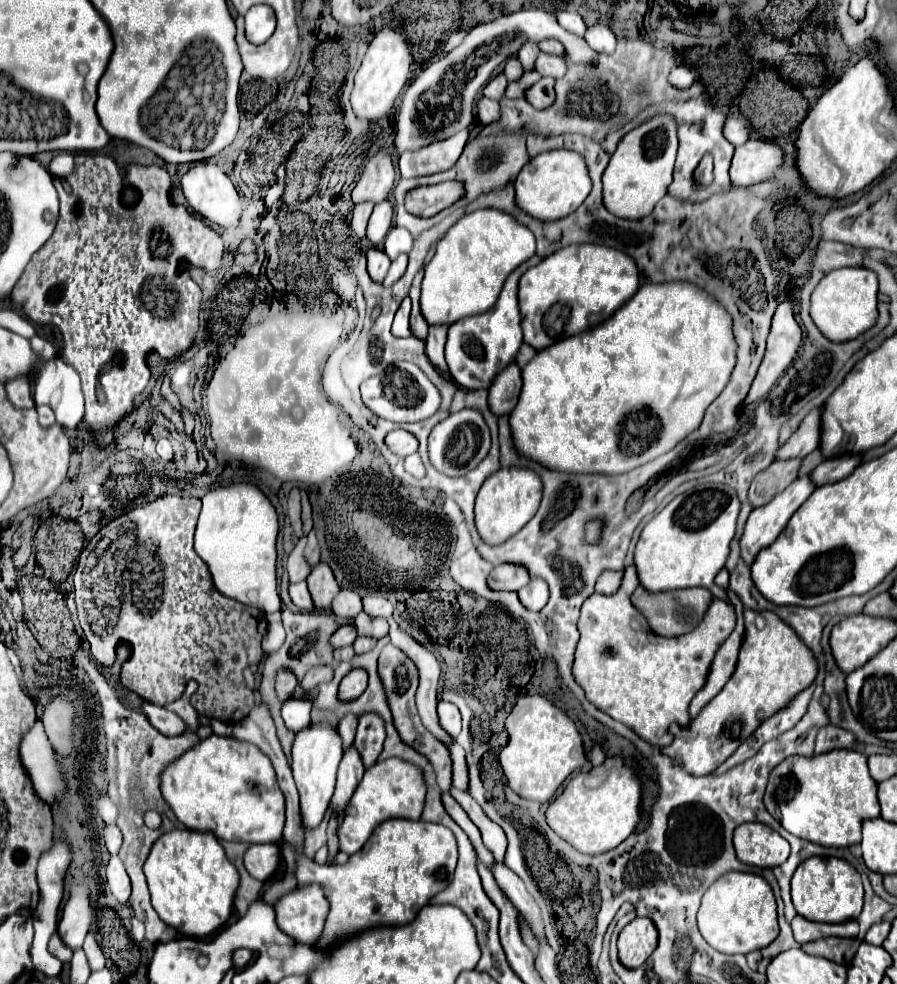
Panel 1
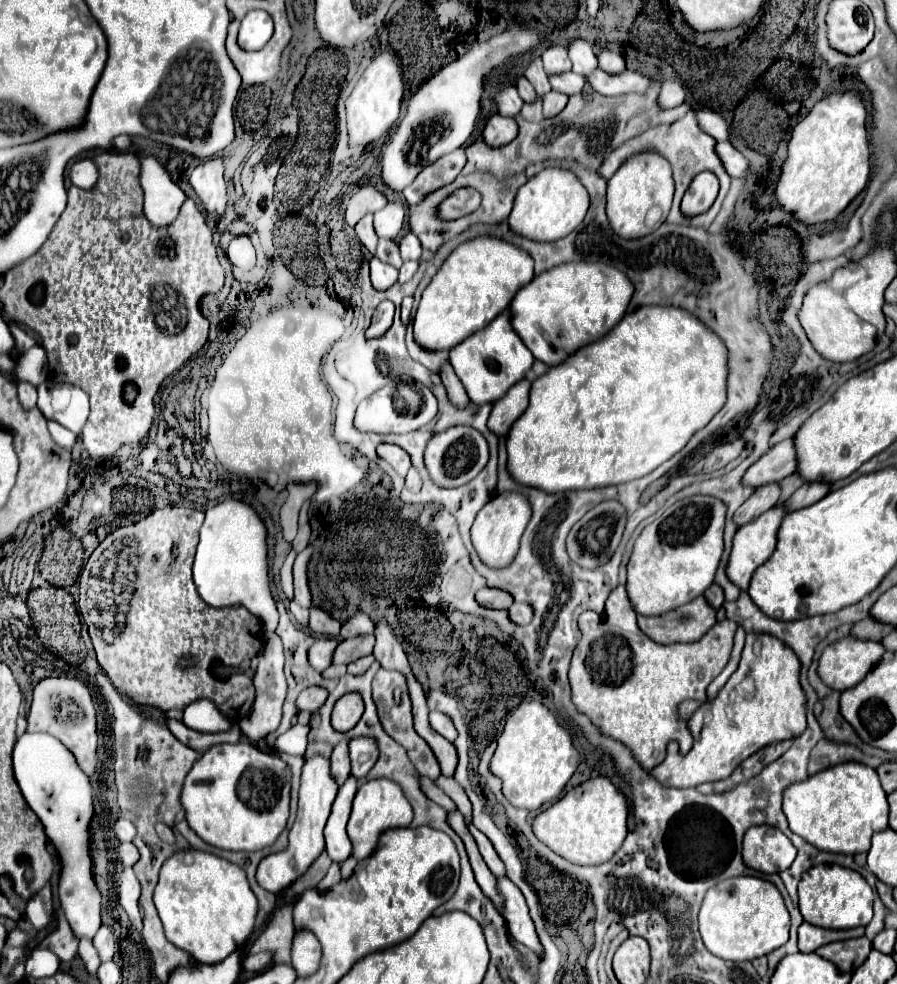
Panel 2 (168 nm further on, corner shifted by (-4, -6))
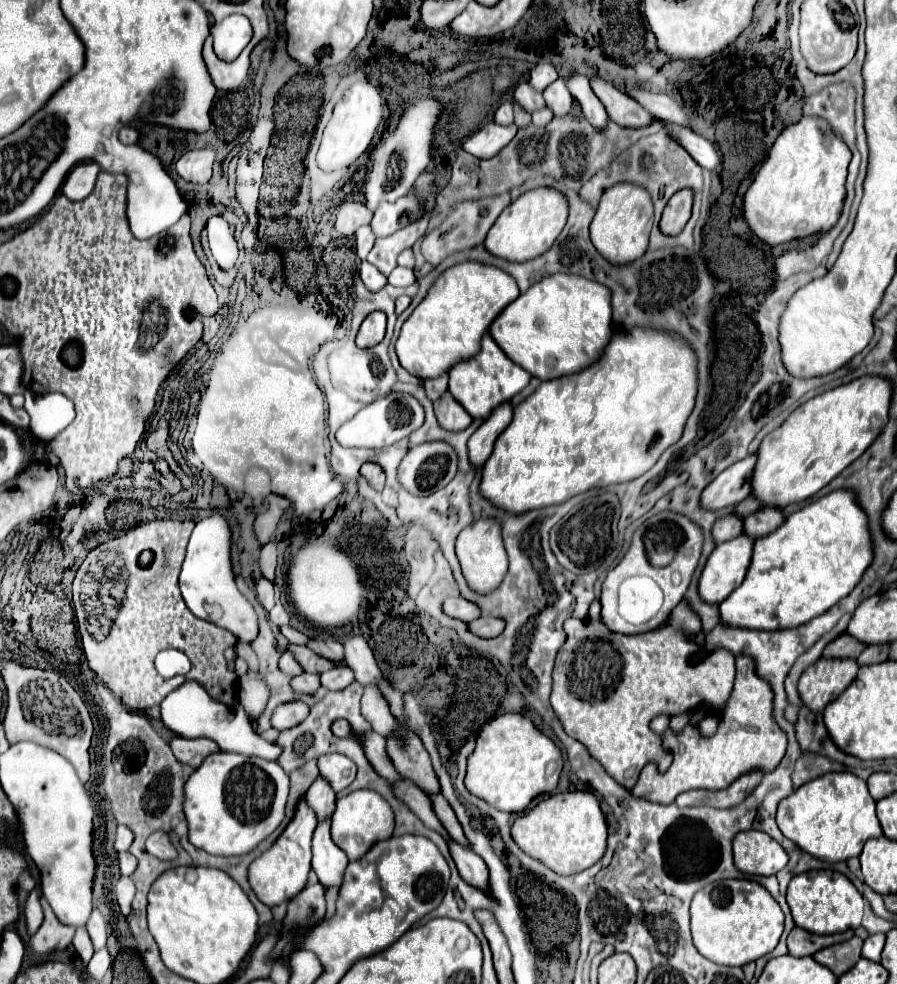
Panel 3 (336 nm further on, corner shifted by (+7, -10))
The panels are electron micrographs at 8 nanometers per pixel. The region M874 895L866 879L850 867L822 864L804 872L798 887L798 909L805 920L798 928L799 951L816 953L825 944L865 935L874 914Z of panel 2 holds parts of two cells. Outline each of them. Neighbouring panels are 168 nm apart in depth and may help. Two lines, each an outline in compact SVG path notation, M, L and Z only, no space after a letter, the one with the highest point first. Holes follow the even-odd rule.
M822 864L801 875L798 909L805 921L819 928L846 930L866 927L873 918L874 895L875 890L859 871L840 865Z
M804 921L798 928L798 947L804 953L816 953L818 948L831 942L843 941L865 935L866 927L846 930L819 928Z

